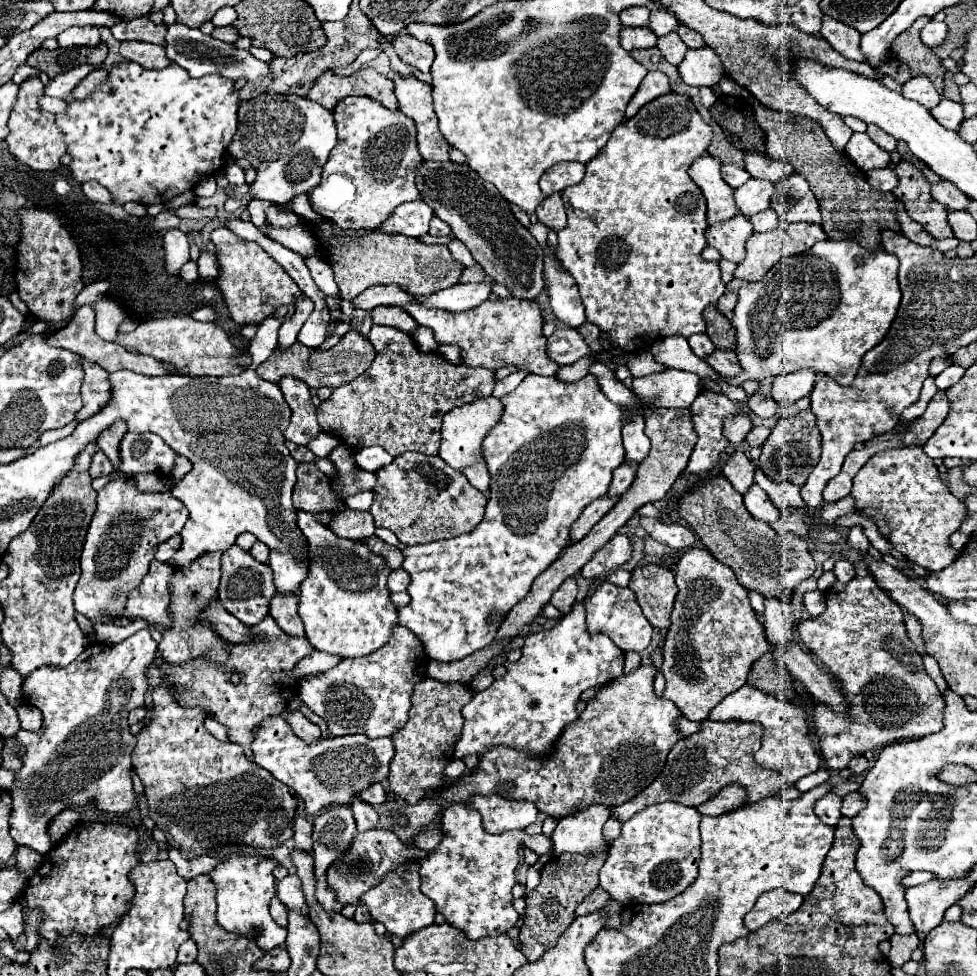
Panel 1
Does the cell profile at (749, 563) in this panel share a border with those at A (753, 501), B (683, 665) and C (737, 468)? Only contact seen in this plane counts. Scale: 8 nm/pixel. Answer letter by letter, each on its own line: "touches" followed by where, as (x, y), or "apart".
A: touches (753, 516)
B: touches (728, 566)
C: touches (731, 484)

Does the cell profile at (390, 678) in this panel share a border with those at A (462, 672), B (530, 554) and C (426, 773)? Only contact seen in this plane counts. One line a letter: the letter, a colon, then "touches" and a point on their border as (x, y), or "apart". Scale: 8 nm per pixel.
A: touches (426, 667)
B: touches (418, 638)
C: touches (411, 705)

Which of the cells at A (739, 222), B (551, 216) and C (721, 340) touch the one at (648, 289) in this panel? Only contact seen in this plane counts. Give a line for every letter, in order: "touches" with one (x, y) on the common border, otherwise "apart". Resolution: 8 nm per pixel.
A: touches (705, 236)
B: touches (565, 213)
C: touches (704, 315)

